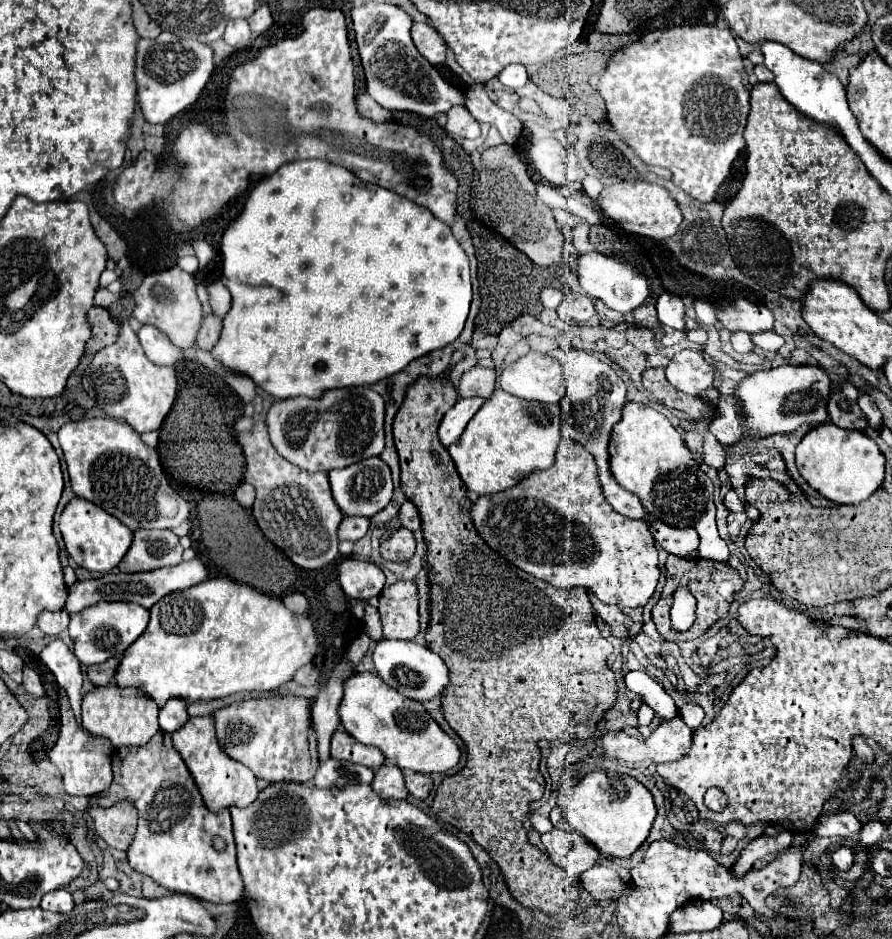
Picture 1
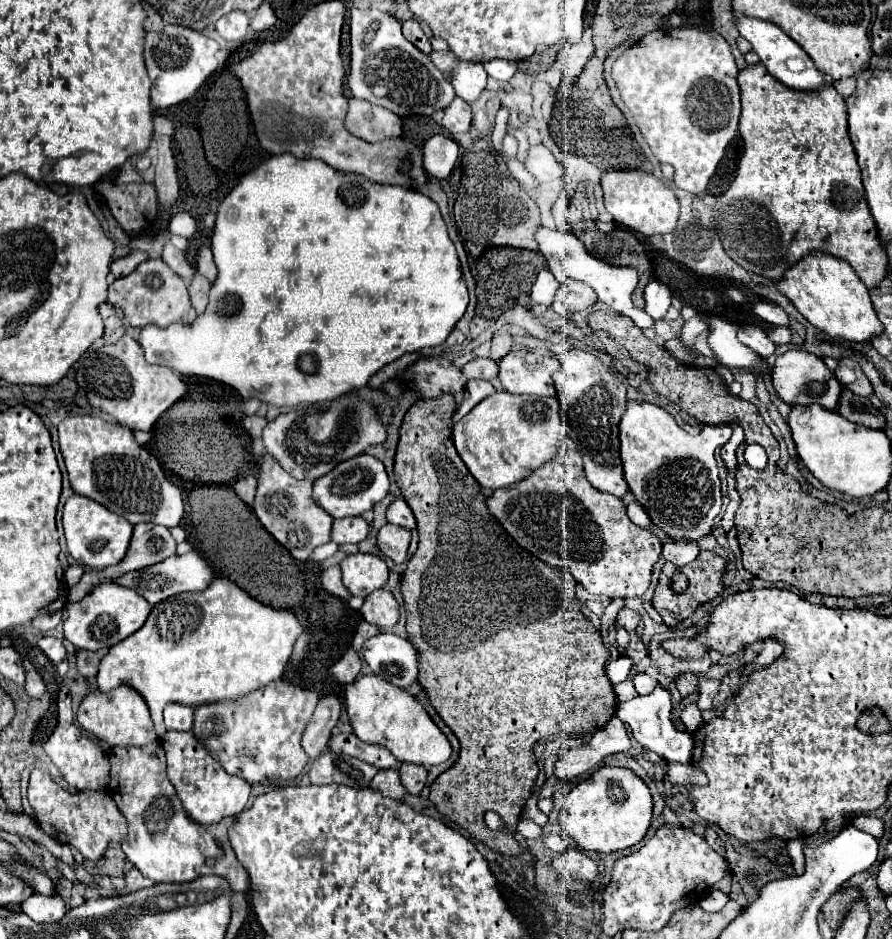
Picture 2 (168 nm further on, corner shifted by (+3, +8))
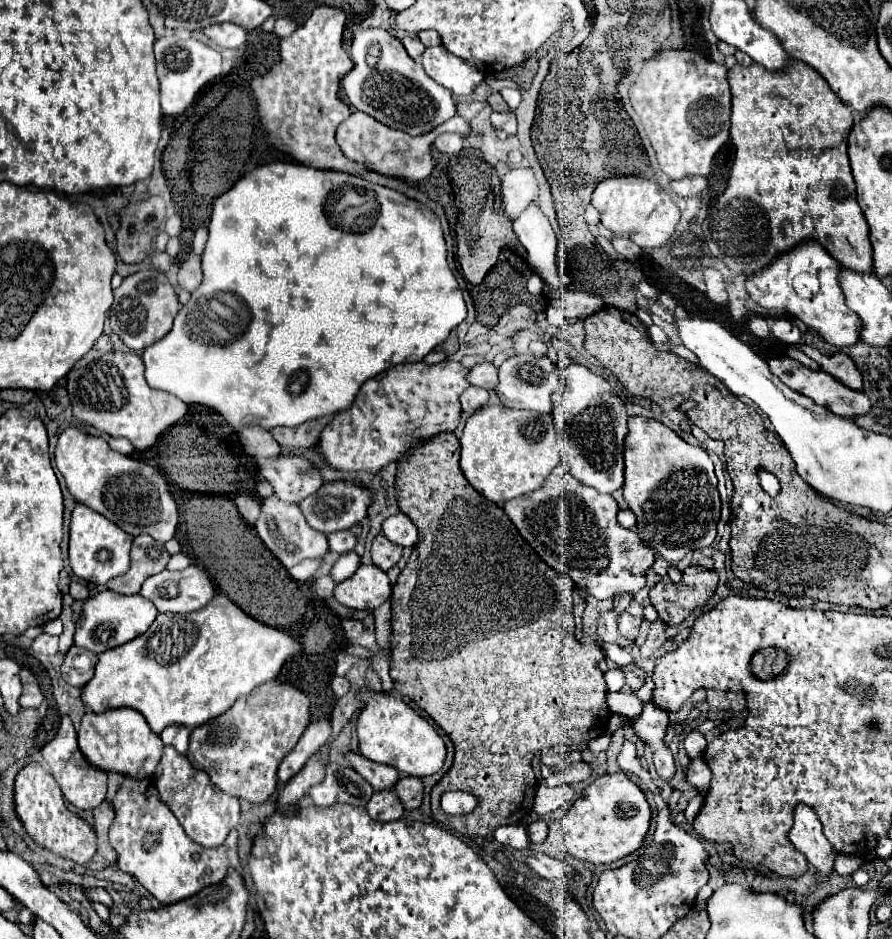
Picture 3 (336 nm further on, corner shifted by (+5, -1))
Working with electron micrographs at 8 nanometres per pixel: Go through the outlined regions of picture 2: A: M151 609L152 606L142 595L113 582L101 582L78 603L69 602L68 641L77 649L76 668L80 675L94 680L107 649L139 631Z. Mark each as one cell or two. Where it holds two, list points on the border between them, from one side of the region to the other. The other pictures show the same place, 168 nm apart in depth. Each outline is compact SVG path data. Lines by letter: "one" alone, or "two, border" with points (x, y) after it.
A: two, border (106, 649), (94, 651), (77, 650)

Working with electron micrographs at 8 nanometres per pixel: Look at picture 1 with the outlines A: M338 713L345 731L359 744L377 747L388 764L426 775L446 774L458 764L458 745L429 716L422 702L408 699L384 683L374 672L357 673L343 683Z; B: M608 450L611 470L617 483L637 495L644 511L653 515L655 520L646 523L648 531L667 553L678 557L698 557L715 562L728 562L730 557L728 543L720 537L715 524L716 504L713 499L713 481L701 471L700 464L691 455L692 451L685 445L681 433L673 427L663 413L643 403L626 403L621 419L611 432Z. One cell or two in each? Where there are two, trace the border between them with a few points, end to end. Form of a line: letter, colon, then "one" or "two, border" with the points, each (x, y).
A: one
B: two, border (655, 520), (657, 519), (670, 526), (693, 529), (698, 540), (697, 556)

